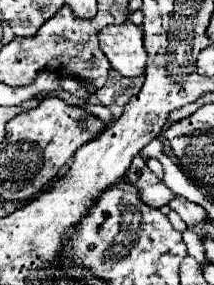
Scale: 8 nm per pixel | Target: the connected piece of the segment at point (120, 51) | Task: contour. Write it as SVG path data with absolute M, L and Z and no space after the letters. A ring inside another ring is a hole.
M126 21L122 25L108 25L98 33L100 47L110 65L126 77L138 77L146 69L146 51L142 47L142 27Z

